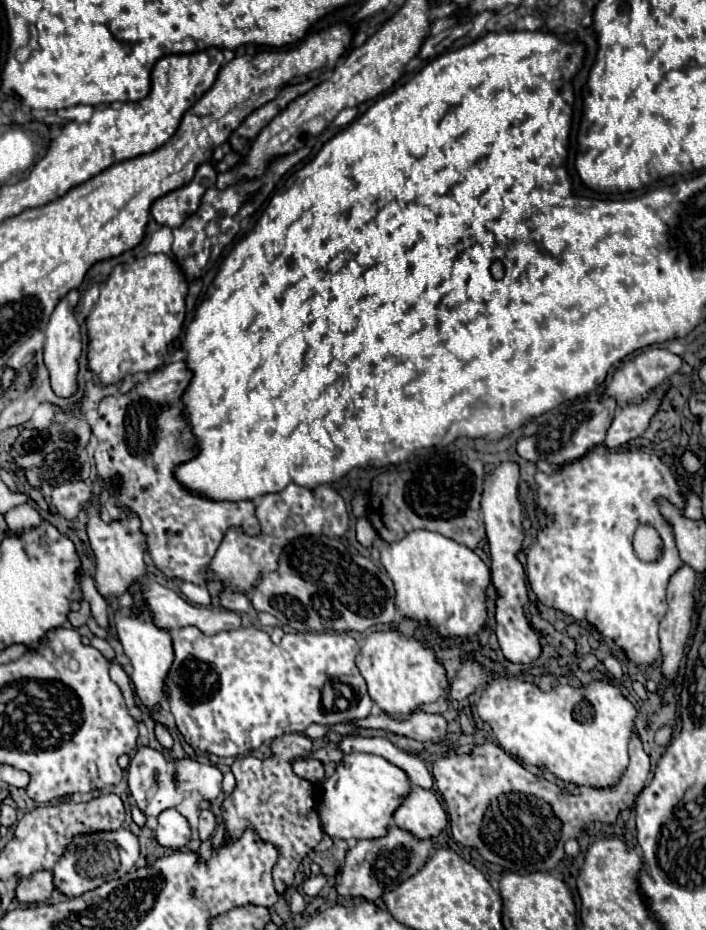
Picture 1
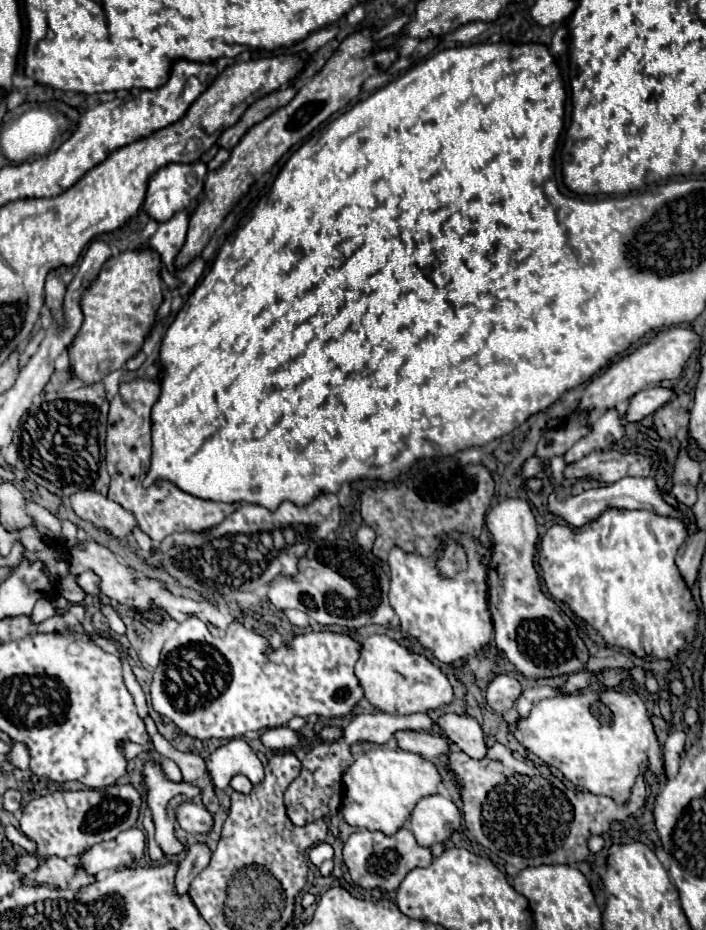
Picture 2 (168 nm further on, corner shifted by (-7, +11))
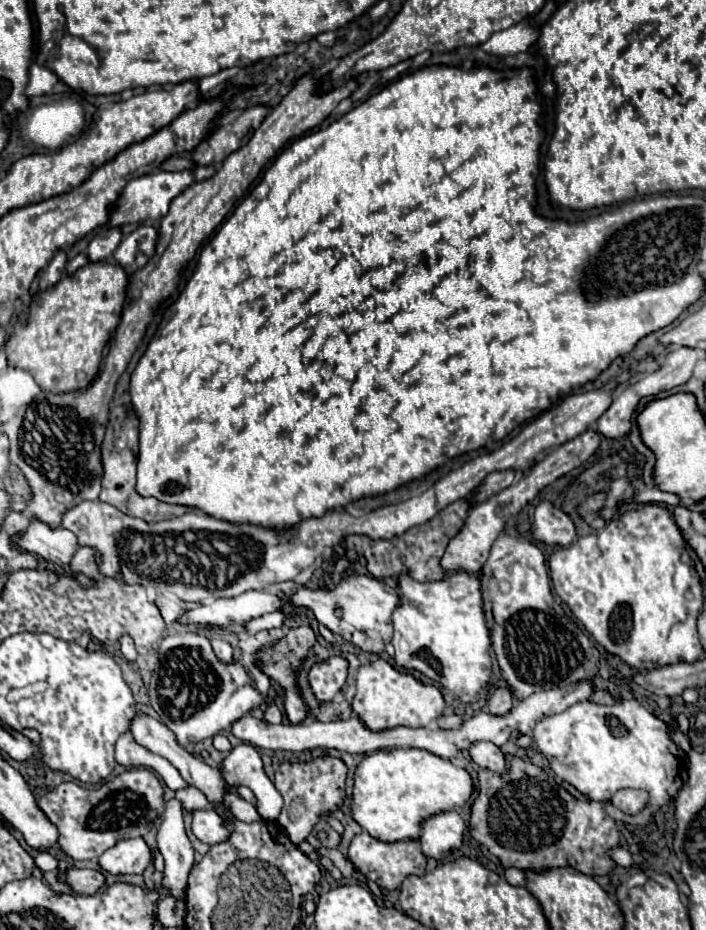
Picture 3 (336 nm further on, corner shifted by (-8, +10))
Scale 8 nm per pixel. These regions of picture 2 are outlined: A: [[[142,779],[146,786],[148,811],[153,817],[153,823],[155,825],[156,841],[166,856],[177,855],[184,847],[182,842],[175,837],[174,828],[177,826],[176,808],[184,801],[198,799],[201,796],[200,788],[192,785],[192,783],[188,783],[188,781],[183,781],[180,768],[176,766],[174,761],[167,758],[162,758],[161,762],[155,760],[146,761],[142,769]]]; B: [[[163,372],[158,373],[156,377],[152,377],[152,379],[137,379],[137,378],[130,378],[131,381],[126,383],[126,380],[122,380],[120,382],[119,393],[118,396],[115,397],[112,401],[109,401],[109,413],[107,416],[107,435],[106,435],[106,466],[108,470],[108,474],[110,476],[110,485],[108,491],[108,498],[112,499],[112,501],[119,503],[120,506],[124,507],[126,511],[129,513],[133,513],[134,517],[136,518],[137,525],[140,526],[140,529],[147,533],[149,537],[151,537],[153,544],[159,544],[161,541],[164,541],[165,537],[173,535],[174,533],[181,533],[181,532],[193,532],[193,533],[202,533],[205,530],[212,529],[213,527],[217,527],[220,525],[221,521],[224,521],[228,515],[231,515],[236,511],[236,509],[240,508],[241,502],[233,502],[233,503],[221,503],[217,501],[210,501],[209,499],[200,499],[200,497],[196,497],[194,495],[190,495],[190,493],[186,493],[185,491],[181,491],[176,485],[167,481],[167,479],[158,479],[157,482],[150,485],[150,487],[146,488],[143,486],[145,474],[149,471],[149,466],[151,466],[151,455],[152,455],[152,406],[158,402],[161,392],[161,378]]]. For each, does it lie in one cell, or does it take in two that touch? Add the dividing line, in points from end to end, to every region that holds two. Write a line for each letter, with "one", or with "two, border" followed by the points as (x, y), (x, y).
A: two, border (161, 761), (163, 771), (169, 778), (175, 781), (182, 781)
B: one

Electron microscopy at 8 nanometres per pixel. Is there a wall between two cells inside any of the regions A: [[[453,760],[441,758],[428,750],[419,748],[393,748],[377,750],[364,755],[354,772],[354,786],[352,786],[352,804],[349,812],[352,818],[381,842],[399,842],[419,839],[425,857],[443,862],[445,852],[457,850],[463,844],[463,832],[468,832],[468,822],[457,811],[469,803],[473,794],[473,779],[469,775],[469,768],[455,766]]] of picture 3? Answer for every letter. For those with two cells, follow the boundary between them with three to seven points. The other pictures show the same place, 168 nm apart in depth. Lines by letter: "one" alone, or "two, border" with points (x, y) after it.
A: two, border (456, 810), (440, 811), (428, 817), (421, 824), (418, 838)

